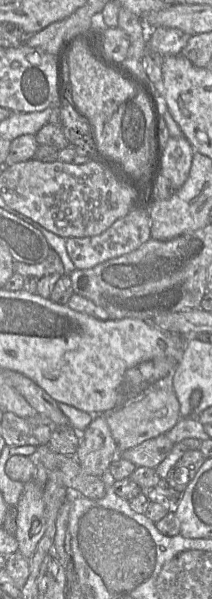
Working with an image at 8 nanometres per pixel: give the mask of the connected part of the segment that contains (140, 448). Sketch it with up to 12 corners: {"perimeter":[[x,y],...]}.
{"perimeter":[[159,435],[120,452],[136,467],[156,467],[174,444]]}

